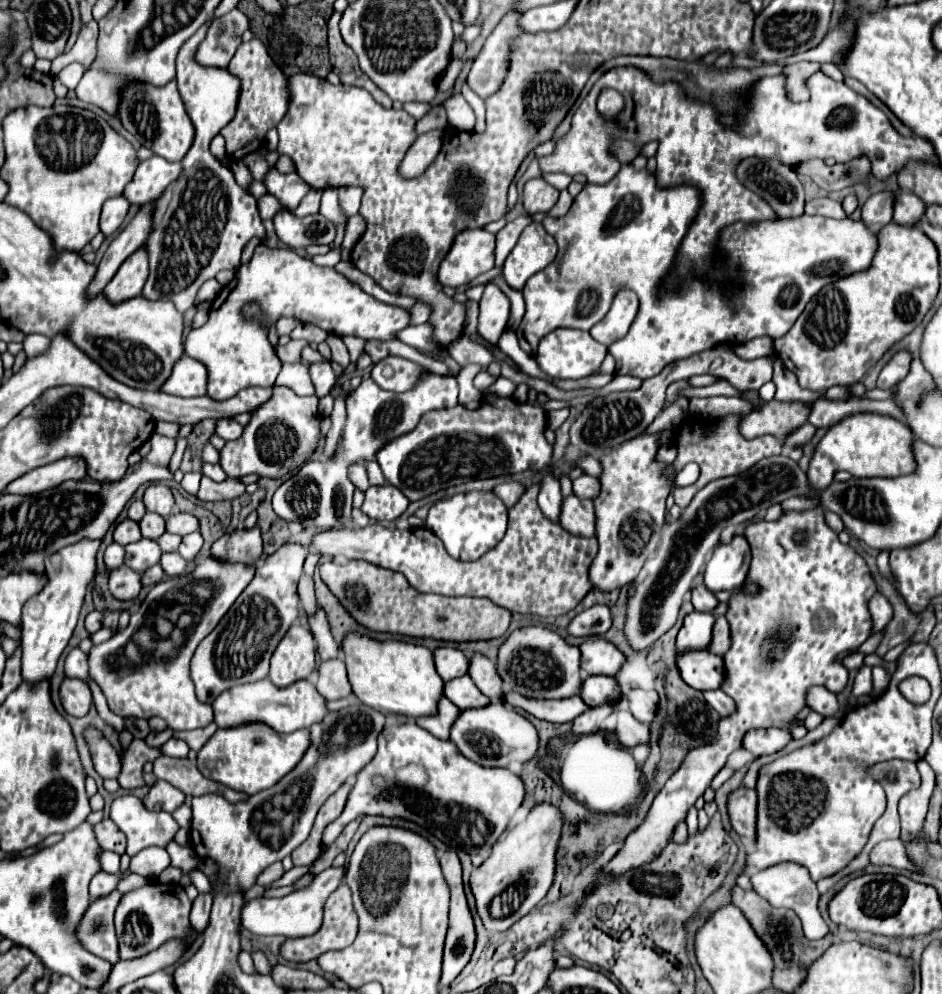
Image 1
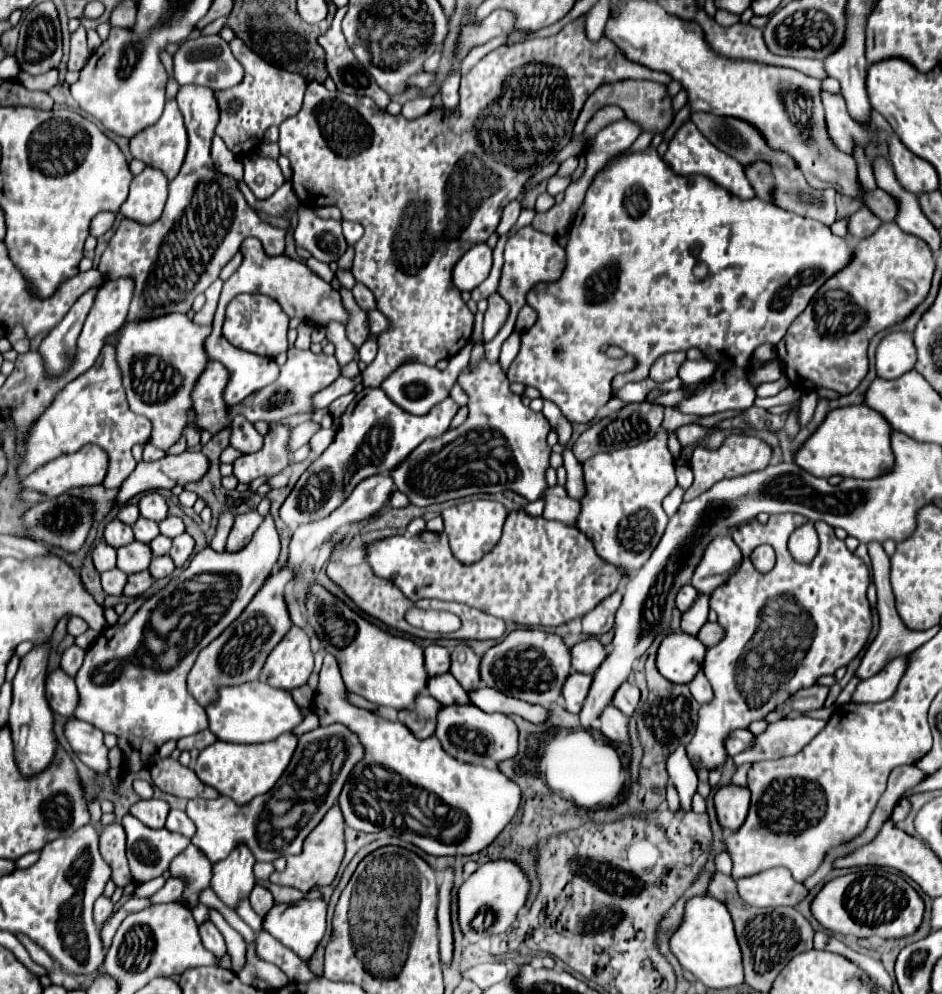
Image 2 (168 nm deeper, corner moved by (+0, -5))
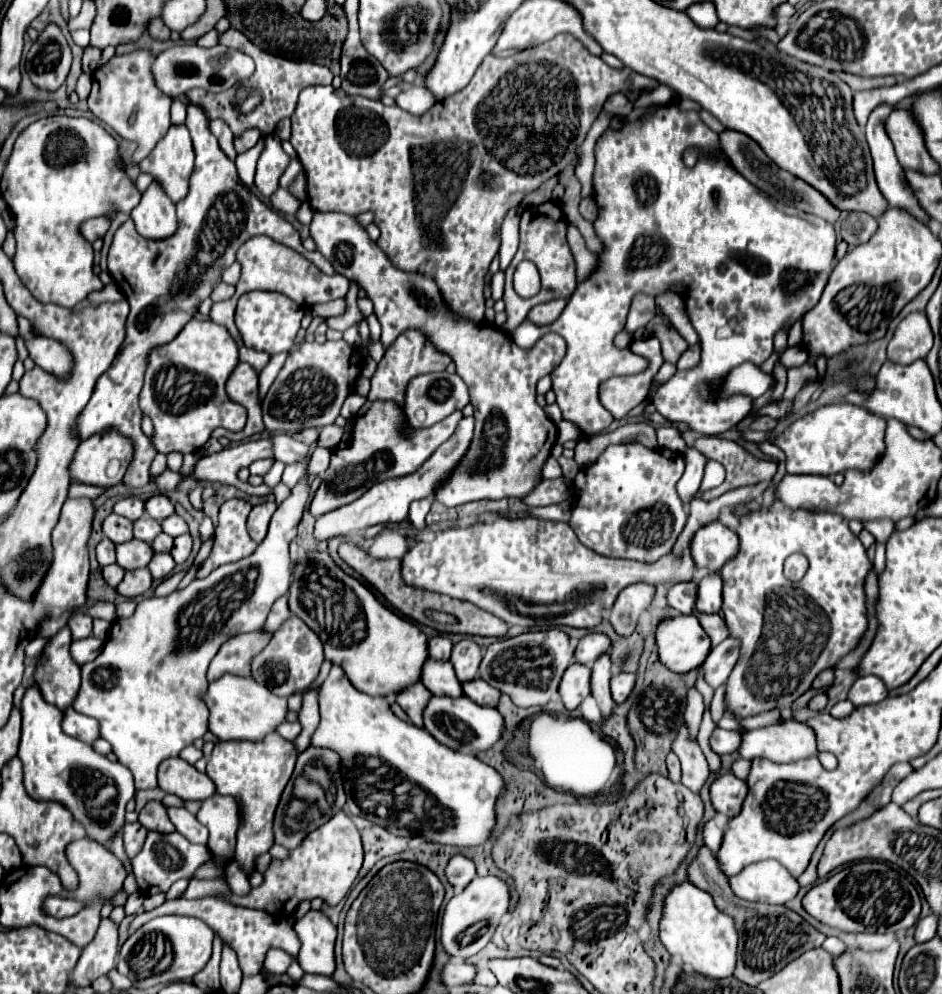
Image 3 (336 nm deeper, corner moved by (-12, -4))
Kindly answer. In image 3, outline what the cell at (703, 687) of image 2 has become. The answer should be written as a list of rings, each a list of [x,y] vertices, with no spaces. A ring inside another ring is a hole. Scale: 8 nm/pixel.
[[[726,638],[708,654],[702,668],[704,668],[704,680],[712,686],[712,690],[716,690],[726,682],[736,660],[738,660],[738,640],[734,638]]]

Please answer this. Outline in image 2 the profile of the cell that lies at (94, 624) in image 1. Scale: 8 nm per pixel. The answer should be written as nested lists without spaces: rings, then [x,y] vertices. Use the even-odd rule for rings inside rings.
[[[70,617],[66,629],[68,629],[68,633],[70,633],[72,637],[78,637],[78,635],[82,635],[82,633],[88,629],[88,625],[86,625],[86,621],[80,619],[80,617]]]

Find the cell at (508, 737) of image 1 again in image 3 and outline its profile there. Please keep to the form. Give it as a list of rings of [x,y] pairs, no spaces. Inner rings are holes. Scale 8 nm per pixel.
[[[432,696],[432,700],[428,702],[428,706],[424,710],[424,728],[440,744],[446,744],[448,748],[452,748],[456,752],[476,756],[478,752],[494,748],[494,744],[502,738],[502,734],[504,734],[504,716],[496,708],[478,706],[476,702],[468,700],[466,696],[462,696],[462,698]]]

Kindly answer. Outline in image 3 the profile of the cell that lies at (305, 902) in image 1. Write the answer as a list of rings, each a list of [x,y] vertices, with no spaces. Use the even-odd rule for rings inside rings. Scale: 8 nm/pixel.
[[[310,910],[304,918],[294,922],[300,938],[298,964],[304,972],[330,976],[334,972],[334,942],[336,926],[322,910]]]

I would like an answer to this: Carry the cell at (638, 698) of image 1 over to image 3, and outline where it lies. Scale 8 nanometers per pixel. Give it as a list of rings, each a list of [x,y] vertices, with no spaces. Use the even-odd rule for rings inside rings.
[[[620,672],[620,674],[612,676],[610,688],[612,688],[612,698],[614,698],[614,702],[616,702],[616,704],[626,702],[628,696],[632,694],[632,690],[634,690],[634,684],[636,684],[636,676],[634,676],[634,674]]]

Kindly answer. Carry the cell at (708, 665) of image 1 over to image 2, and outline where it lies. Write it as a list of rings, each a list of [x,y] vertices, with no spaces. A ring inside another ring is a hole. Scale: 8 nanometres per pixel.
[[[684,631],[668,633],[656,655],[656,669],[672,683],[688,683],[702,669],[706,647]]]

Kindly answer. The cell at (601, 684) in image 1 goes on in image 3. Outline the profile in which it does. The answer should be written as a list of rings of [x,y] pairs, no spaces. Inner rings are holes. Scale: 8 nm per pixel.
[[[570,664],[560,682],[560,696],[568,712],[576,710],[580,702],[590,696],[590,668],[584,664]]]

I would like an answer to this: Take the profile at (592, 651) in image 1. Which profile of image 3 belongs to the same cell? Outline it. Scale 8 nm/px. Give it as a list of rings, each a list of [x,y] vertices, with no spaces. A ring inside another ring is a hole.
[[[592,632],[592,634],[586,634],[580,642],[578,642],[578,648],[576,648],[576,662],[580,664],[594,664],[602,654],[608,654],[612,648],[612,642],[606,634],[598,634],[598,632]]]

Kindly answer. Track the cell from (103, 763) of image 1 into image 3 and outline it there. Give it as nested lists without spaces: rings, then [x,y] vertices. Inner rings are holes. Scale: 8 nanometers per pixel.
[[[74,708],[64,710],[64,720],[62,720],[62,730],[68,736],[74,736],[86,744],[94,744],[100,738],[100,724],[96,724],[94,718],[88,718],[84,714],[78,714]]]

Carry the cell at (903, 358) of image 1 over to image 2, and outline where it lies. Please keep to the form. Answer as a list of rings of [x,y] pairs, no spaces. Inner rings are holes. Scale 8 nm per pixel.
[[[890,331],[876,349],[876,371],[884,379],[896,379],[902,373],[914,369],[916,347],[912,333]]]

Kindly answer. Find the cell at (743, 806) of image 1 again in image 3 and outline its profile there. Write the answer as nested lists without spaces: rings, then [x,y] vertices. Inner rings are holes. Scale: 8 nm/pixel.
[[[724,774],[710,786],[710,798],[716,812],[726,814],[728,818],[740,814],[744,796],[748,796],[748,784],[734,774]]]

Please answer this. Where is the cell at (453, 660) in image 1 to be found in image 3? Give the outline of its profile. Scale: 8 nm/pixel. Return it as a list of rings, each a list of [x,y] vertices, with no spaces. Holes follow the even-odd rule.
[[[442,636],[430,638],[428,640],[428,654],[434,660],[448,660],[448,656],[452,654],[452,646],[454,644],[448,638],[442,638]]]

